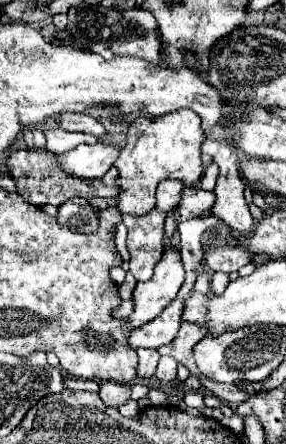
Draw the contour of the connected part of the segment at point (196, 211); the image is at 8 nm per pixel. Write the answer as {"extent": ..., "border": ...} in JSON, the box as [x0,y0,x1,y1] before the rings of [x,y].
{"extent":[166,186,216,240],"border":[[[186,186],[182,192],[182,202],[166,218],[166,240],[172,238],[178,222],[188,220],[188,218],[202,218],[204,214],[208,214],[214,200],[216,200],[216,196],[212,192],[206,192],[198,186]]]}

